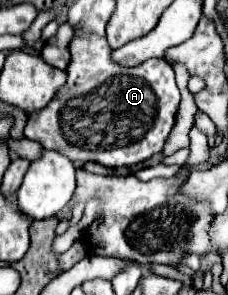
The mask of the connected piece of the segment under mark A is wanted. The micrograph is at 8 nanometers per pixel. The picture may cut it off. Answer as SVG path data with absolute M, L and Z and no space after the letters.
M75 29L69 43L71 63L67 67L67 83L55 93L47 107L29 113L25 137L41 143L45 149L59 151L73 161L95 161L105 167L129 167L147 161L151 155L161 153L169 133L175 125L179 107L179 87L175 73L165 59L147 59L135 67L123 67L111 59L111 47L105 37Z

